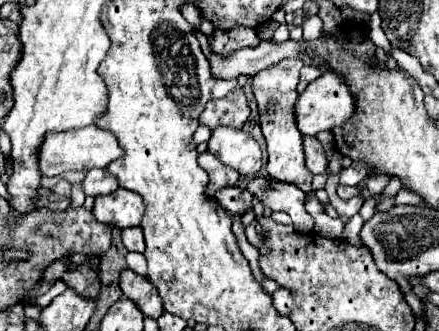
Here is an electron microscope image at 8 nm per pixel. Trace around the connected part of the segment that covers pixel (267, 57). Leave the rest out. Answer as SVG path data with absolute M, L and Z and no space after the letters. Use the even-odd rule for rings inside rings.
M195 32L195 36L199 38L201 50L211 64L213 76L219 76L221 80L233 80L241 74L255 76L259 70L263 70L271 64L277 64L283 58L301 56L301 44L297 44L295 40L287 40L281 44L271 44L271 42L263 40L263 44L259 44L257 48L235 50L235 52L231 52L231 56L219 56L217 52L211 52L209 42L203 40L201 32Z

